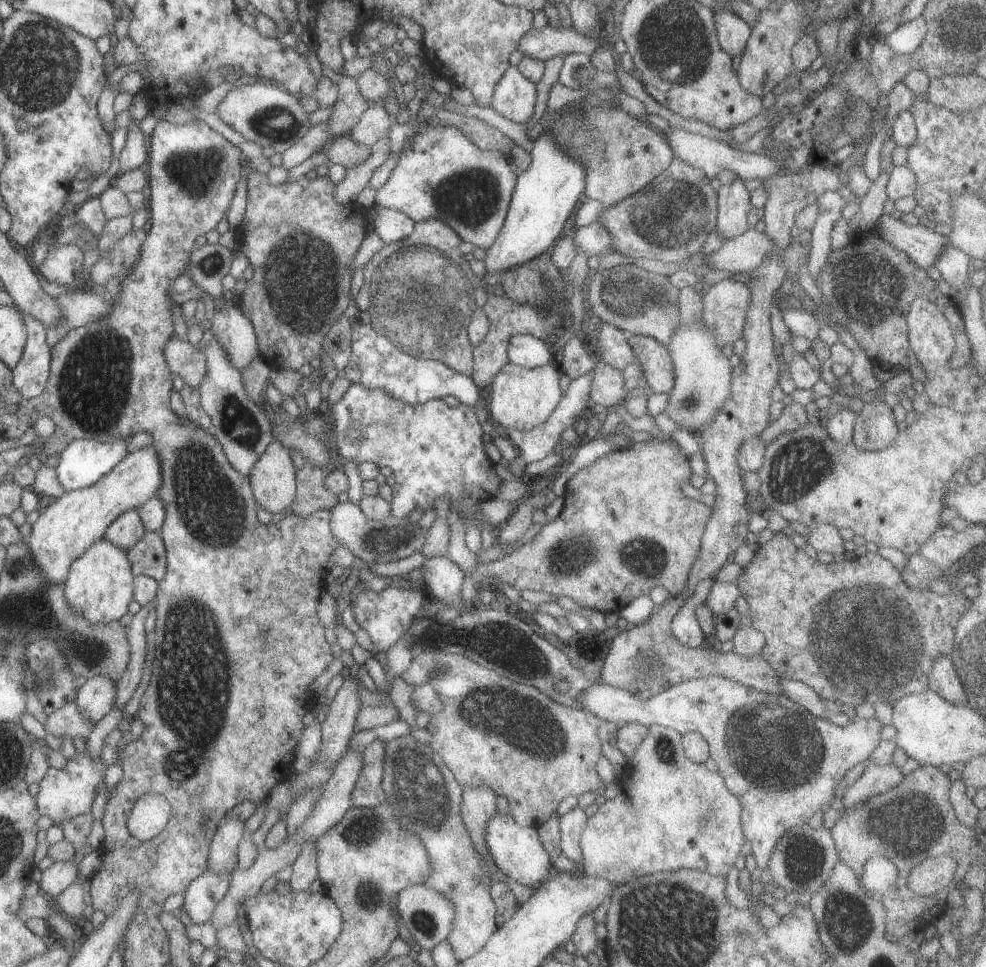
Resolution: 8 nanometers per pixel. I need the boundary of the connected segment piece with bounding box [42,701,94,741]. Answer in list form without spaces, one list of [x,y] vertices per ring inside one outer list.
[[[73,701],[46,715],[42,724],[43,730],[54,737],[69,736],[71,739],[81,737],[83,741],[86,740],[93,725],[89,720],[81,718]]]

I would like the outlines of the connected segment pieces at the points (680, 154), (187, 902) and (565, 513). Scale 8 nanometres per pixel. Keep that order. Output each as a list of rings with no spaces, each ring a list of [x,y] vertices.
[[[670,126],[670,128],[667,127],[666,129],[663,138],[670,146],[673,156],[693,168],[702,170],[708,179],[715,178],[721,170],[731,170],[735,176],[742,180],[759,179],[763,181],[769,176],[773,176],[781,166],[781,162],[777,158],[765,156],[760,152],[750,153],[749,151],[733,149],[725,142],[714,138],[710,139],[694,132],[689,133],[681,129],[681,127]]]
[[[205,869],[196,876],[185,890],[182,910],[189,916],[190,922],[196,925],[209,921],[215,904],[227,892],[230,872],[211,872]]]
[[[653,435],[649,441],[631,442],[627,447],[621,450],[611,450],[601,456],[601,458],[588,463],[585,468],[581,468],[575,474],[571,475],[571,478],[569,478],[565,485],[562,496],[563,506],[559,514],[557,514],[553,520],[541,526],[527,542],[520,541],[517,543],[517,548],[510,554],[505,554],[503,558],[487,563],[477,563],[477,566],[475,566],[473,572],[471,572],[471,579],[478,587],[482,587],[483,585],[501,586],[502,584],[509,584],[509,586],[513,586],[513,588],[519,592],[530,589],[536,590],[537,592],[545,592],[556,597],[567,596],[580,607],[593,609],[602,613],[613,613],[616,609],[621,609],[634,598],[647,595],[654,586],[663,586],[672,597],[677,596],[677,594],[681,594],[681,590],[685,588],[685,580],[687,580],[689,569],[699,550],[705,522],[707,522],[707,518],[709,518],[709,514],[711,514],[710,506],[701,503],[701,501],[698,502],[695,499],[690,499],[681,492],[681,484],[683,482],[689,482],[691,474],[688,457],[681,451],[679,452],[679,447],[671,439],[666,440],[666,438],[662,438],[662,440],[660,440],[659,436],[657,438],[657,436]]]

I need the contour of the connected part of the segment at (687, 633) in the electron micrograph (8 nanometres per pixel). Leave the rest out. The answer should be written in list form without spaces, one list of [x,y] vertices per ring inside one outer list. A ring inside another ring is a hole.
[[[699,590],[699,594],[685,603],[671,619],[671,634],[683,646],[699,647],[705,638],[697,624],[694,610],[705,602],[706,596],[703,590]]]

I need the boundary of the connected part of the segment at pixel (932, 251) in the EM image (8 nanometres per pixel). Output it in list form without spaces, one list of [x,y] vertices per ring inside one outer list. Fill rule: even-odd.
[[[883,213],[871,230],[893,248],[904,252],[915,266],[922,269],[933,266],[943,246],[949,245],[947,238],[937,234],[931,226],[908,225],[901,218],[893,219]]]

